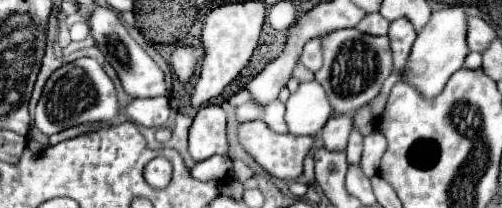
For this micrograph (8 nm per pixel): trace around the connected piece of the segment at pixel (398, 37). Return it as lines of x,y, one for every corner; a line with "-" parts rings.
399,18
391,22
387,36
391,40
391,50
393,50
393,70
401,70
409,58
409,52
417,34
411,22
407,22
405,18

